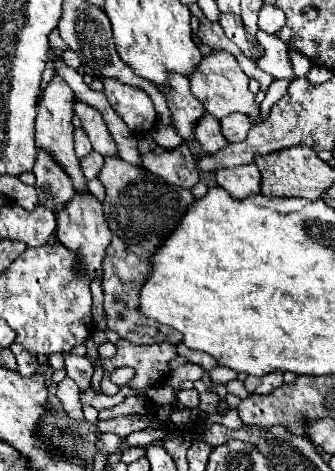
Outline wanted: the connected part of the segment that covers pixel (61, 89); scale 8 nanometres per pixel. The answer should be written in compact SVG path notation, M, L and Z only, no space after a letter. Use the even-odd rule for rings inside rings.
M55 74L53 80L47 84L47 88L43 90L39 104L37 104L37 122L35 122L35 144L37 148L45 148L47 152L53 154L53 158L63 166L63 170L71 176L73 186L75 188L85 188L87 182L81 176L81 168L79 168L79 158L73 152L73 104L75 104L75 96L73 90L69 88L69 84Z

